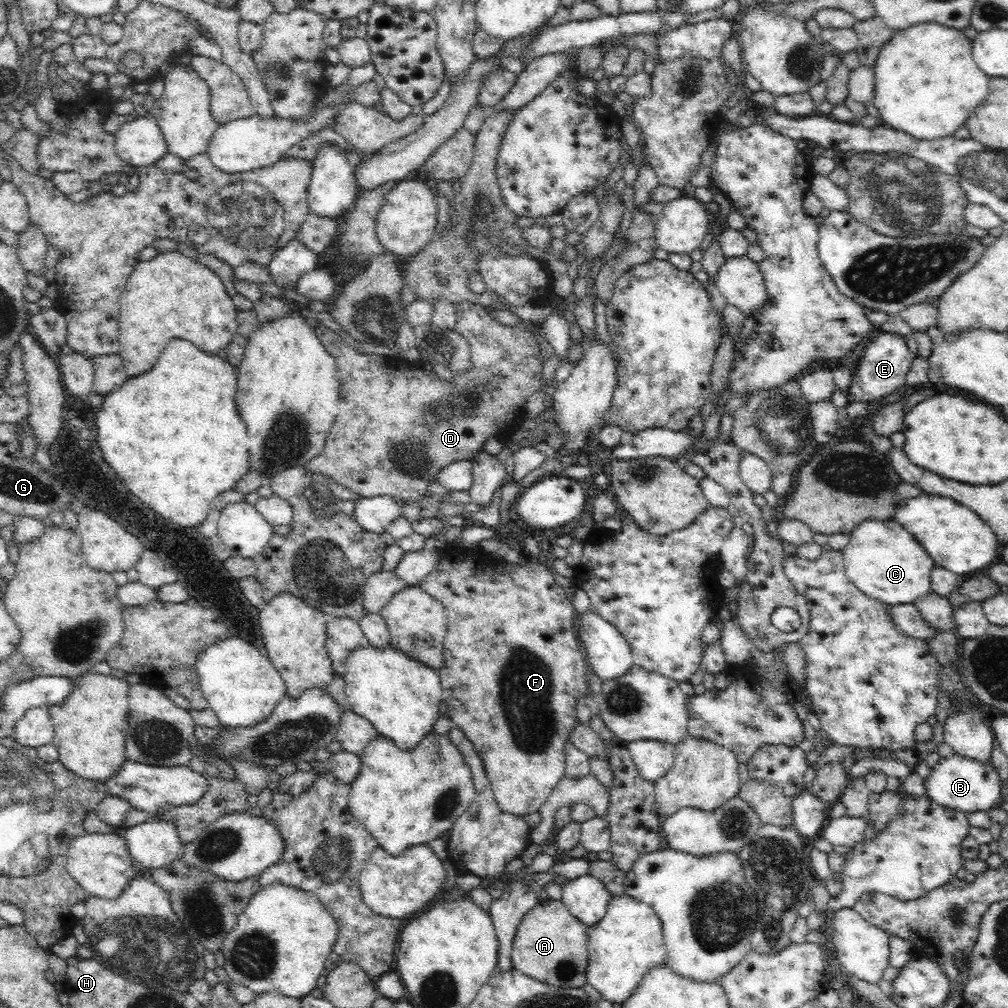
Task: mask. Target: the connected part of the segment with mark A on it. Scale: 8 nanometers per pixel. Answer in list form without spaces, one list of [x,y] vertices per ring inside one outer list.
[[[544,897],[526,916],[514,936],[513,968],[543,984],[562,988],[580,988],[587,983],[587,926],[572,916],[562,901]]]

